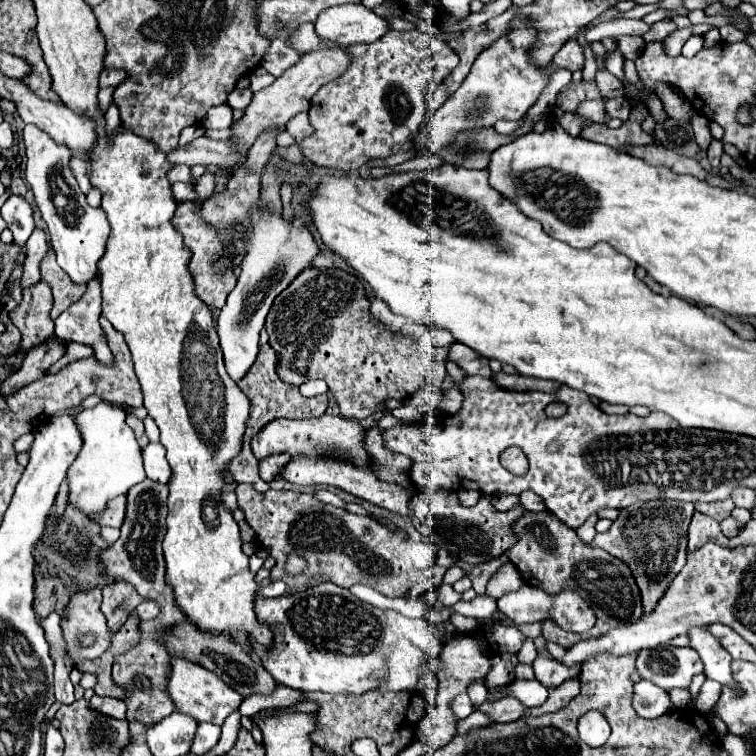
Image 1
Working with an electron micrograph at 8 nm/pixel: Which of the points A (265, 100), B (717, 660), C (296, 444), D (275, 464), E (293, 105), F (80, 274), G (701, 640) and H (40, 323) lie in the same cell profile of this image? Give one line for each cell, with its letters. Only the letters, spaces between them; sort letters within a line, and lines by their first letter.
A E
B G
C
D
F
H

